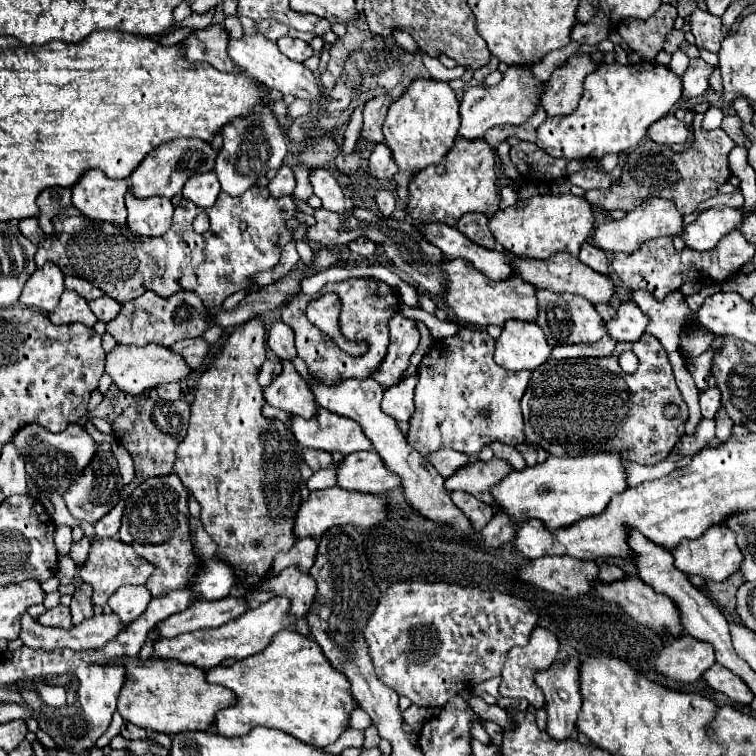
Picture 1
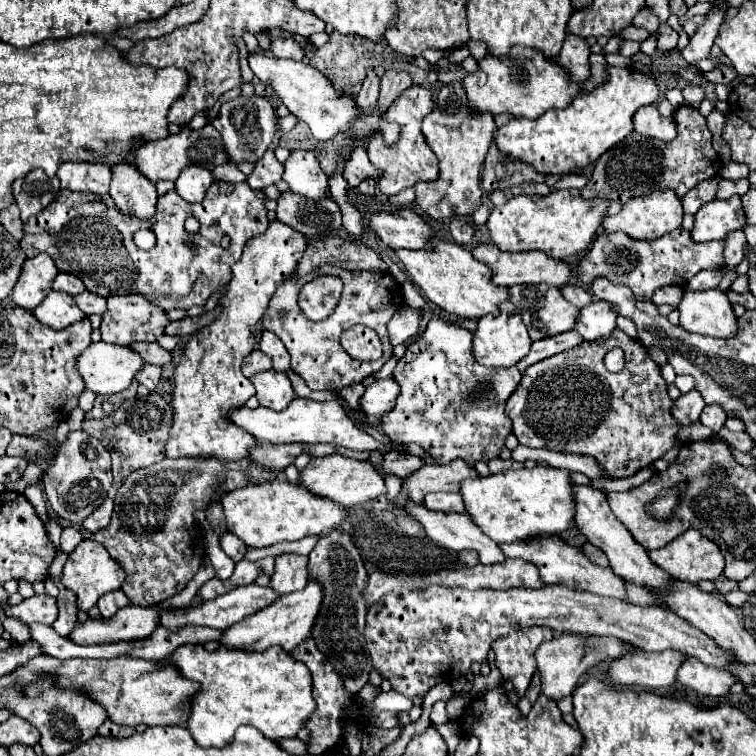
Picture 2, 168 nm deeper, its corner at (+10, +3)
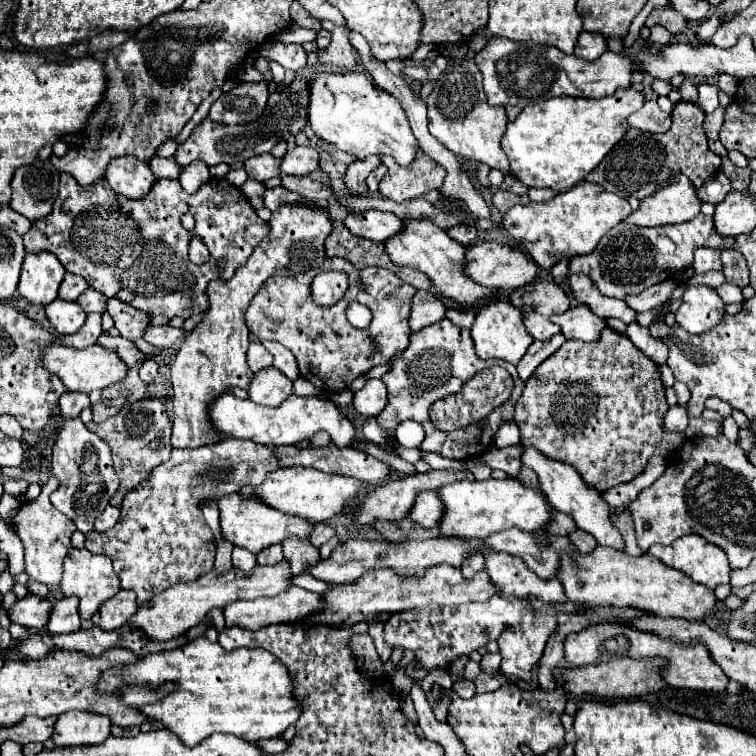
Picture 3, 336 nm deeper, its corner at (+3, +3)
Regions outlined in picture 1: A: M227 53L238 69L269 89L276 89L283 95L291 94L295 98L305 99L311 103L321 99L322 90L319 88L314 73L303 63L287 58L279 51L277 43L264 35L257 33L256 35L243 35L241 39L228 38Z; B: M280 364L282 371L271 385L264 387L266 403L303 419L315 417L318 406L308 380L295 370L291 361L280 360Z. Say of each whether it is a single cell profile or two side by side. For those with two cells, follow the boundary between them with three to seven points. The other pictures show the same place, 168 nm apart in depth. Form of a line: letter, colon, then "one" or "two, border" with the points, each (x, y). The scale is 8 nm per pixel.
A: one
B: one

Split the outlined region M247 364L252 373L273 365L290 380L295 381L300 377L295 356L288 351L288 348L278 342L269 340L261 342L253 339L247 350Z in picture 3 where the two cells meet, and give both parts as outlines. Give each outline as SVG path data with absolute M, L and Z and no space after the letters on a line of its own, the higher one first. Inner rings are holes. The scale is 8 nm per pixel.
M253 339L247 350L247 364L252 373L256 373L261 368L272 366L273 356L266 350L261 341Z
M264 340L264 342L261 343L266 347L266 350L272 354L273 366L277 368L277 370L281 370L287 378L293 381L300 377L297 360L292 352L288 351L288 348L285 348L283 344L269 340Z

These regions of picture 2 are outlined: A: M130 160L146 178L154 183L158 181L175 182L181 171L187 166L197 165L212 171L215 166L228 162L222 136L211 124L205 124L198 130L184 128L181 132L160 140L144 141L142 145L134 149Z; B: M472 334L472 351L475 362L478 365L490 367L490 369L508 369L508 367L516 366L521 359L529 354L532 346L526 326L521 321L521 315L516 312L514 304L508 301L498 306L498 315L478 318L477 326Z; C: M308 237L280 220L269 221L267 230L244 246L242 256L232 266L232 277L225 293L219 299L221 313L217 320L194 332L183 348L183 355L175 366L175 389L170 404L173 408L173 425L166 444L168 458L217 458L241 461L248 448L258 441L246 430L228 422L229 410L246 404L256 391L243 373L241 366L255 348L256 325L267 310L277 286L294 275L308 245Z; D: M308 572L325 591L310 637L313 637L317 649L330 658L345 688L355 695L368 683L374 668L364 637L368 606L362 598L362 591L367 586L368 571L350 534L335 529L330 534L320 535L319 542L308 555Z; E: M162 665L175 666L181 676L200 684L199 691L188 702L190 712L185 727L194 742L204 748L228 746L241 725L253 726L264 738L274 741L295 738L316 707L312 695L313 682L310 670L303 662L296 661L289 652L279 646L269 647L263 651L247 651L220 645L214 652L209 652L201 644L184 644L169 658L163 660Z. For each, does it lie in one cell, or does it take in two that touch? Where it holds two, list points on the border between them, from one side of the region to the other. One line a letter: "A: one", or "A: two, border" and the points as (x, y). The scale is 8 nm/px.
A: one
B: one
C: one
D: one
E: one

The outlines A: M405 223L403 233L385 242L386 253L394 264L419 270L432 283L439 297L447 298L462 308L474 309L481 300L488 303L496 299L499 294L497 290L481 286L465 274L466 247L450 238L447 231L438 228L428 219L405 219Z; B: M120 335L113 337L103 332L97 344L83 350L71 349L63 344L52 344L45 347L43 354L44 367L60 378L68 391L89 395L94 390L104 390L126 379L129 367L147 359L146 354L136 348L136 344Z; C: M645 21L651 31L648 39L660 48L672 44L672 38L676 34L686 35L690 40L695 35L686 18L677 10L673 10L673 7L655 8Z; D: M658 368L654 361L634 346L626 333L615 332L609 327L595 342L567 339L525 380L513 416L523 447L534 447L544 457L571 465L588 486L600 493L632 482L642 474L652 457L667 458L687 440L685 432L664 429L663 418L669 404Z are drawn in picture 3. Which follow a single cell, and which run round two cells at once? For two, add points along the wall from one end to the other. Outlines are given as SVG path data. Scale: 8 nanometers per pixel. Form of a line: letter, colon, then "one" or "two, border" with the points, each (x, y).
A: one
B: two, border (97, 343), (113, 349), (128, 367)
C: two, border (650, 29), (656, 24), (663, 25), (673, 35)
D: one

